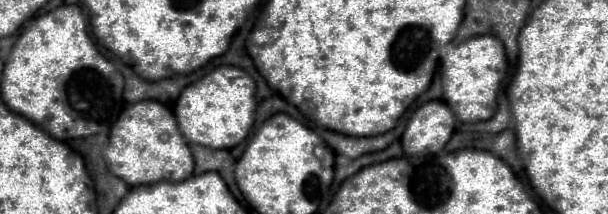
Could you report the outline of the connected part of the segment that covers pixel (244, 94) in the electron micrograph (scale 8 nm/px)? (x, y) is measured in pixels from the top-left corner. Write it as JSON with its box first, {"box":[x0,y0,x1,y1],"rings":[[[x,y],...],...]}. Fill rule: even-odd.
{"box":[174,65,256,149],"rings":[[[232,65],[214,69],[200,81],[188,85],[178,97],[174,113],[178,119],[180,133],[184,135],[186,141],[210,149],[236,147],[246,135],[249,135],[250,127],[254,123],[254,111],[256,111],[254,93],[256,93],[256,83],[244,69]]]}

